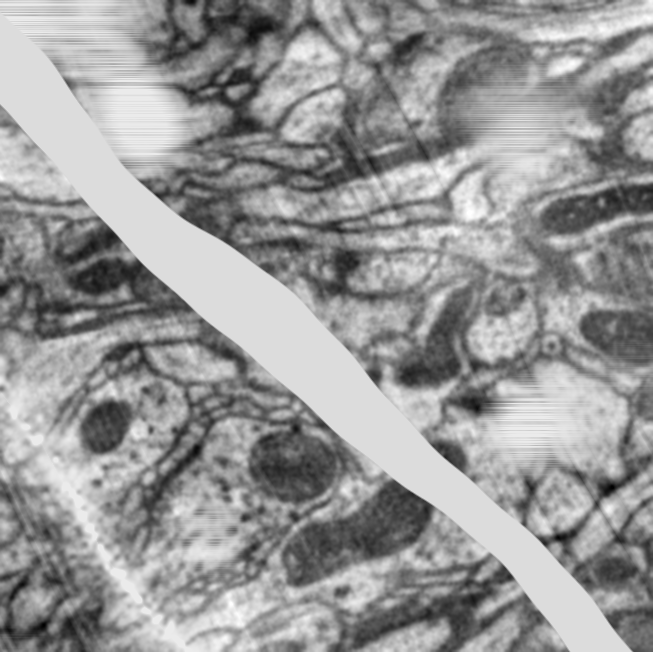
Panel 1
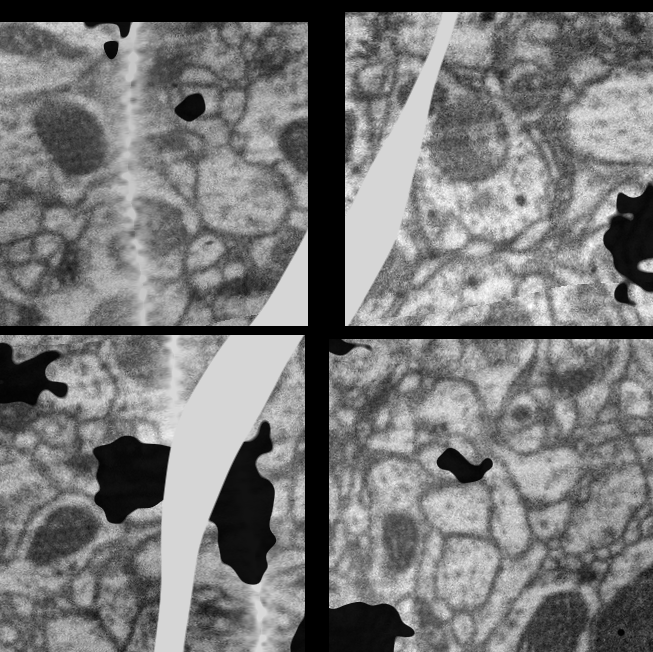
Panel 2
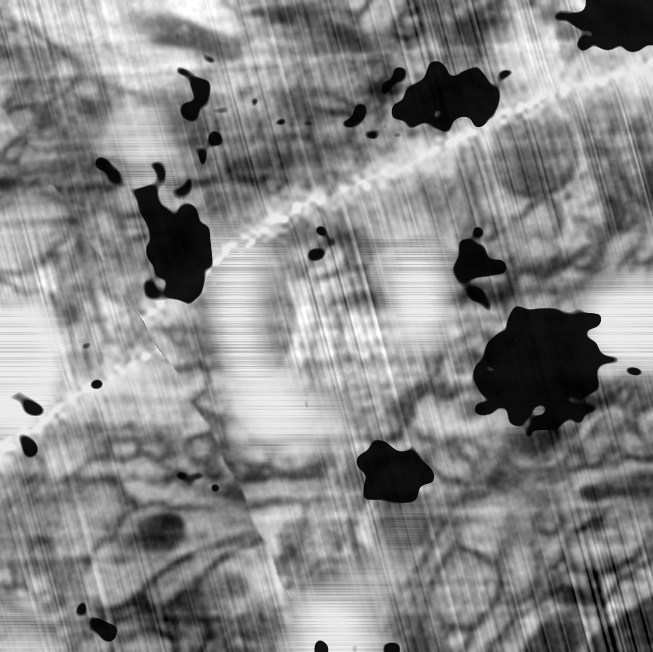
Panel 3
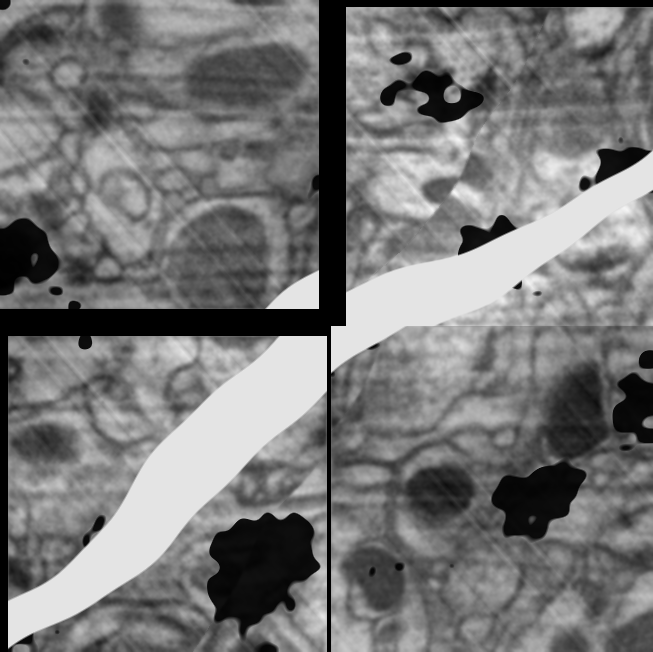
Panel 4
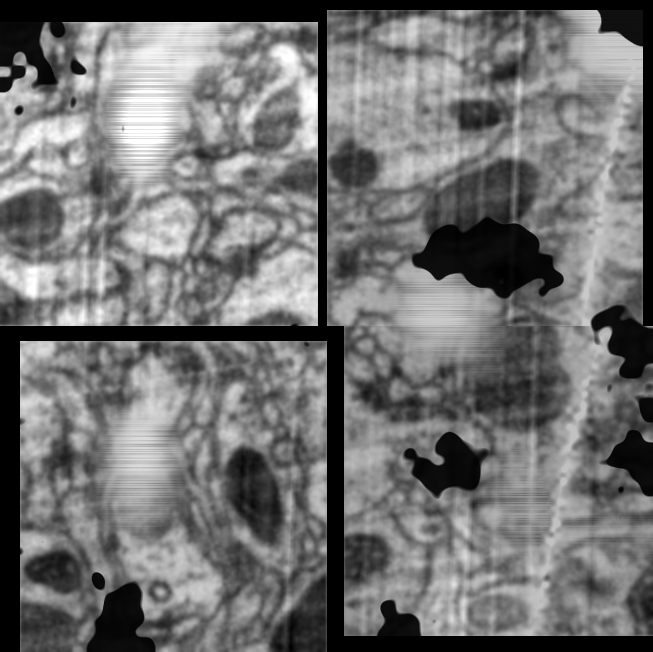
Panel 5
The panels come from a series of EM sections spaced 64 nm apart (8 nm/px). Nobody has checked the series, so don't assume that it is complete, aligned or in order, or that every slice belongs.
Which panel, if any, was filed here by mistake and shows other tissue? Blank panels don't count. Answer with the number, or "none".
1

